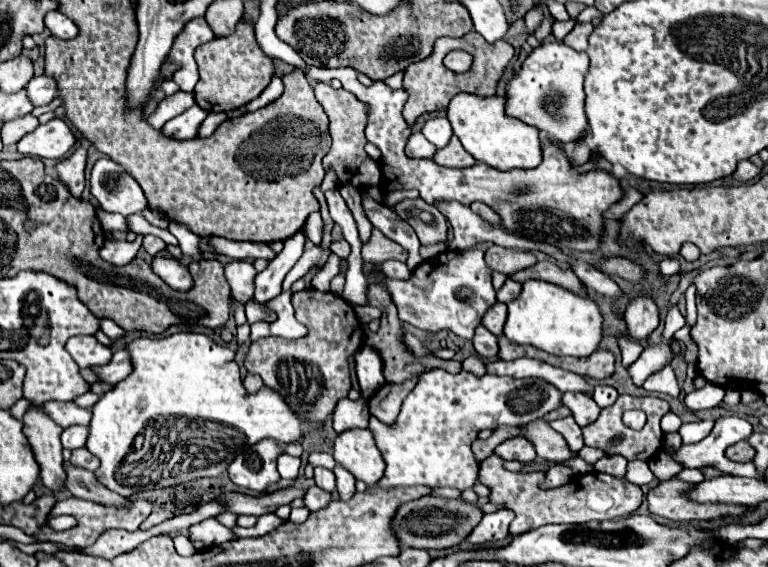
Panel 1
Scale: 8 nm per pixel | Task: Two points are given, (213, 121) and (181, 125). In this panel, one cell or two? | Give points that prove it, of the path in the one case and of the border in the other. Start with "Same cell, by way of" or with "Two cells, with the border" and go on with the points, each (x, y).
Two cells, with the border (197, 137), (197, 131), (199, 130), (200, 124), (202, 124), (202, 122), (206, 119), (206, 116), (209, 114), (209, 110)

